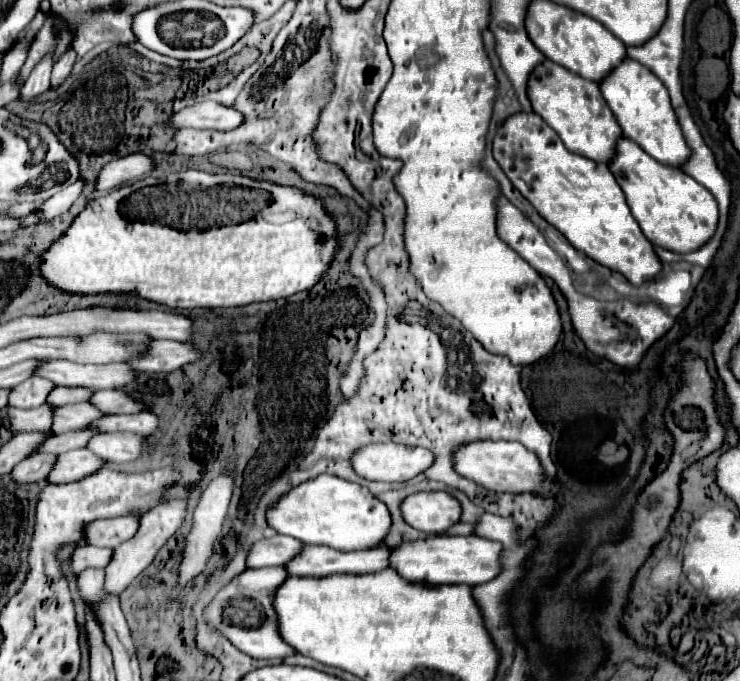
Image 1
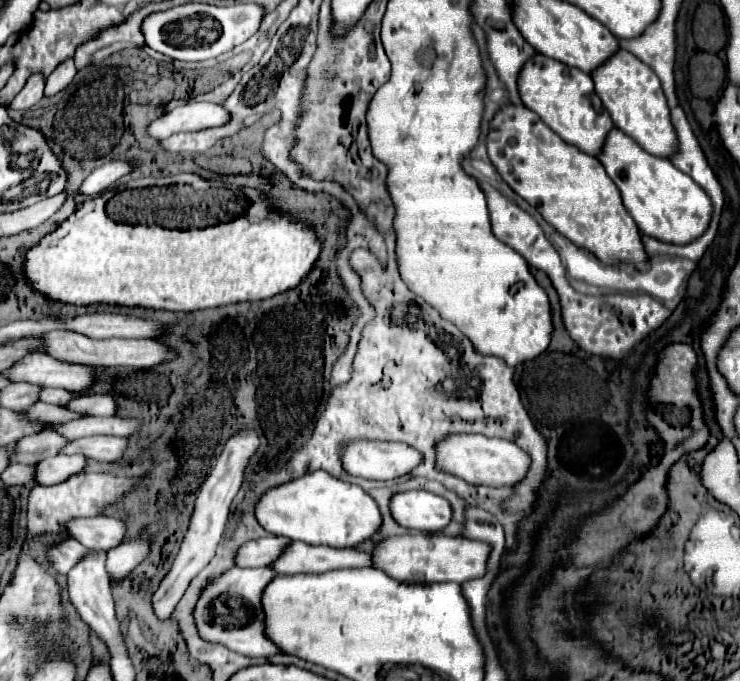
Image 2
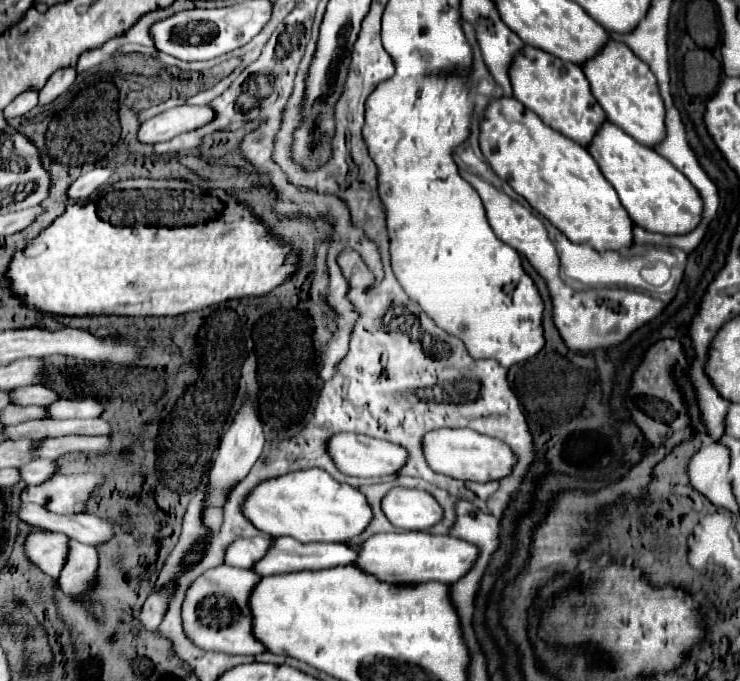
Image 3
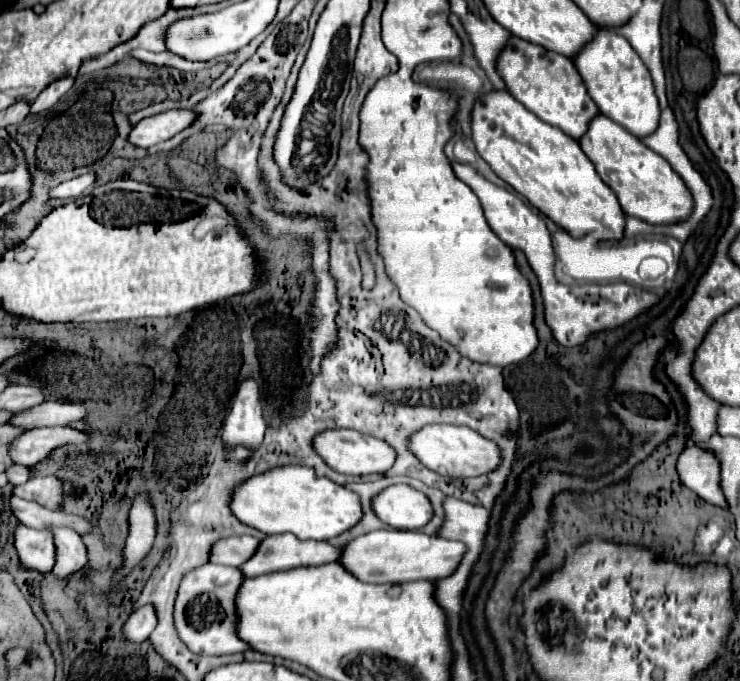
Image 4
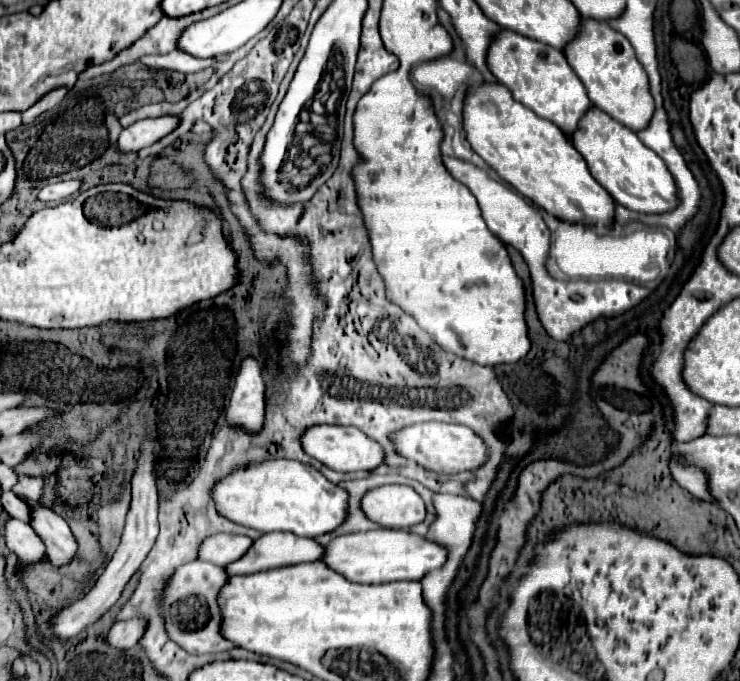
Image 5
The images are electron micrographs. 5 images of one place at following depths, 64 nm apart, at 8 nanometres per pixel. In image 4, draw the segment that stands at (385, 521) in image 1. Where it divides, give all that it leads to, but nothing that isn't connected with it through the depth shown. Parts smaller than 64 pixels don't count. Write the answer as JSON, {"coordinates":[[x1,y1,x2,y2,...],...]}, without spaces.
{"coordinates":[[302,464,274,466,240,482,232,490,230,510,242,524,264,534,292,532,300,540,328,540,362,518,358,496,352,490,334,484,326,476,316,476,312,468]]}

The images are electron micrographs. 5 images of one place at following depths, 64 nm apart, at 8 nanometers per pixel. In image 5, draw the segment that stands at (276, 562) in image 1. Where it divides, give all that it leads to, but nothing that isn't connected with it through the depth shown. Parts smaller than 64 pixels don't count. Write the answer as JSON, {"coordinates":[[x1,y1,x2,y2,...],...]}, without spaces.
{"coordinates":[[214,534,202,540,198,560,212,562,216,566,226,566,234,560,238,560,248,548,252,540,248,536,238,534]]}

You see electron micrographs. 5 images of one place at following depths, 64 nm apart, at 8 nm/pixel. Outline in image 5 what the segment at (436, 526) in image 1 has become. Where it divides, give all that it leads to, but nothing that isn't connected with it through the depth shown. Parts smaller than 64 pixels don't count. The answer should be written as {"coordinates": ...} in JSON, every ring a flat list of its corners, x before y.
{"coordinates":[[380,486,362,496,362,512,384,528,410,528,424,520,424,502,410,486]]}

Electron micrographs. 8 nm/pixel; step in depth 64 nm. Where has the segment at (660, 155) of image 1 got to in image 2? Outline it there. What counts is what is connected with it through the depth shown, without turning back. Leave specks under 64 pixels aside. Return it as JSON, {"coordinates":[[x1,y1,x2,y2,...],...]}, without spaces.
{"coordinates":[[620,48,616,56,612,56,608,64,596,68,596,72,590,78,594,80,594,90,600,96,604,108,610,112,610,118,616,128,634,138,646,152,654,156,668,158,670,154,676,152,678,142,674,128,670,124,670,110,666,104,666,96,662,92,660,80,646,64,640,64,636,56]]}

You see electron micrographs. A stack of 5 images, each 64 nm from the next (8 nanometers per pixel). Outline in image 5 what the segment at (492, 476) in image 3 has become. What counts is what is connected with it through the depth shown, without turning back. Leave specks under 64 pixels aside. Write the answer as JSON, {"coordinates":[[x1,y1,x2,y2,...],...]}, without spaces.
{"coordinates":[[422,422,422,424,412,424,410,428,402,428,400,432,394,432,390,440,400,456,414,460,422,468,438,474,466,472,484,464,486,444,468,426,444,424,444,422]]}

